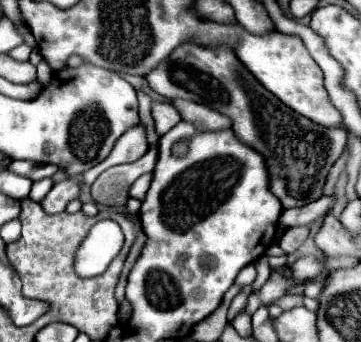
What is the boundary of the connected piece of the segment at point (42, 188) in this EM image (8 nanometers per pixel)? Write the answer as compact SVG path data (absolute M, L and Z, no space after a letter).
M40 179L40 181L34 181L34 185L32 185L32 191L30 191L30 197L32 199L36 199L36 201L42 201L46 195L48 195L48 191L52 189L52 179Z

